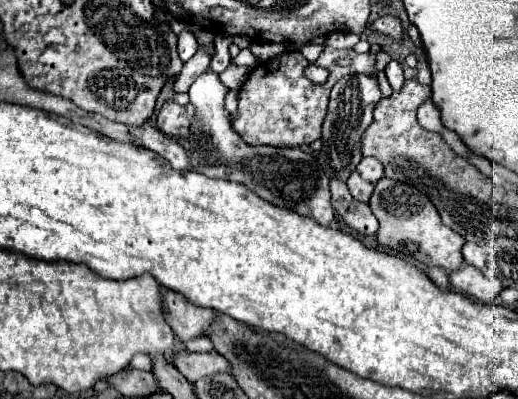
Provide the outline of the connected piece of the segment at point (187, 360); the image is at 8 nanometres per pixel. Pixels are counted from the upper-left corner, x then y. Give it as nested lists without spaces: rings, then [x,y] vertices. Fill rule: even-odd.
[[[182,350],[182,352],[176,352],[174,354],[174,364],[178,366],[178,370],[184,374],[184,378],[188,380],[188,382],[196,382],[196,380],[200,380],[200,378],[212,378],[214,374],[230,374],[230,376],[234,376],[232,372],[230,372],[230,366],[226,364],[226,358],[222,358],[218,352],[206,352],[206,354],[194,354],[194,352],[186,352],[186,350]]]

